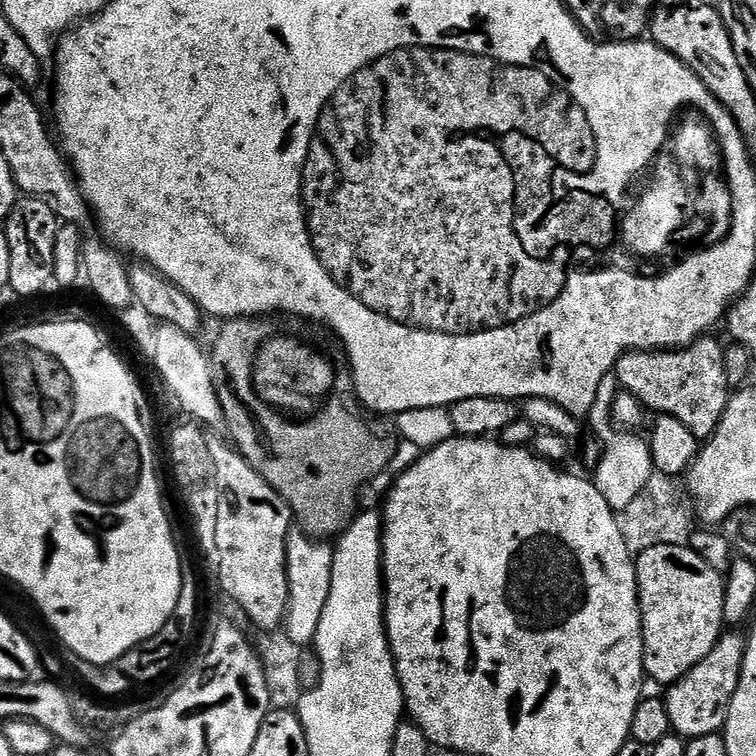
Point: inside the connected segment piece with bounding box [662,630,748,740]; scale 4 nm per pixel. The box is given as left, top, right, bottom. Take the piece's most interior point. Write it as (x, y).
(698, 704)

